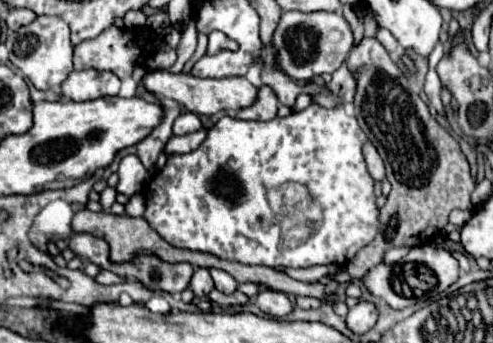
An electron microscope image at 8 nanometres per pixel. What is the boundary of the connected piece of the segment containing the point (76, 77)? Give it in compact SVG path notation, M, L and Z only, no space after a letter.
M73 71L67 81L61 85L63 99L87 101L99 97L113 97L119 93L121 81L109 71Z

